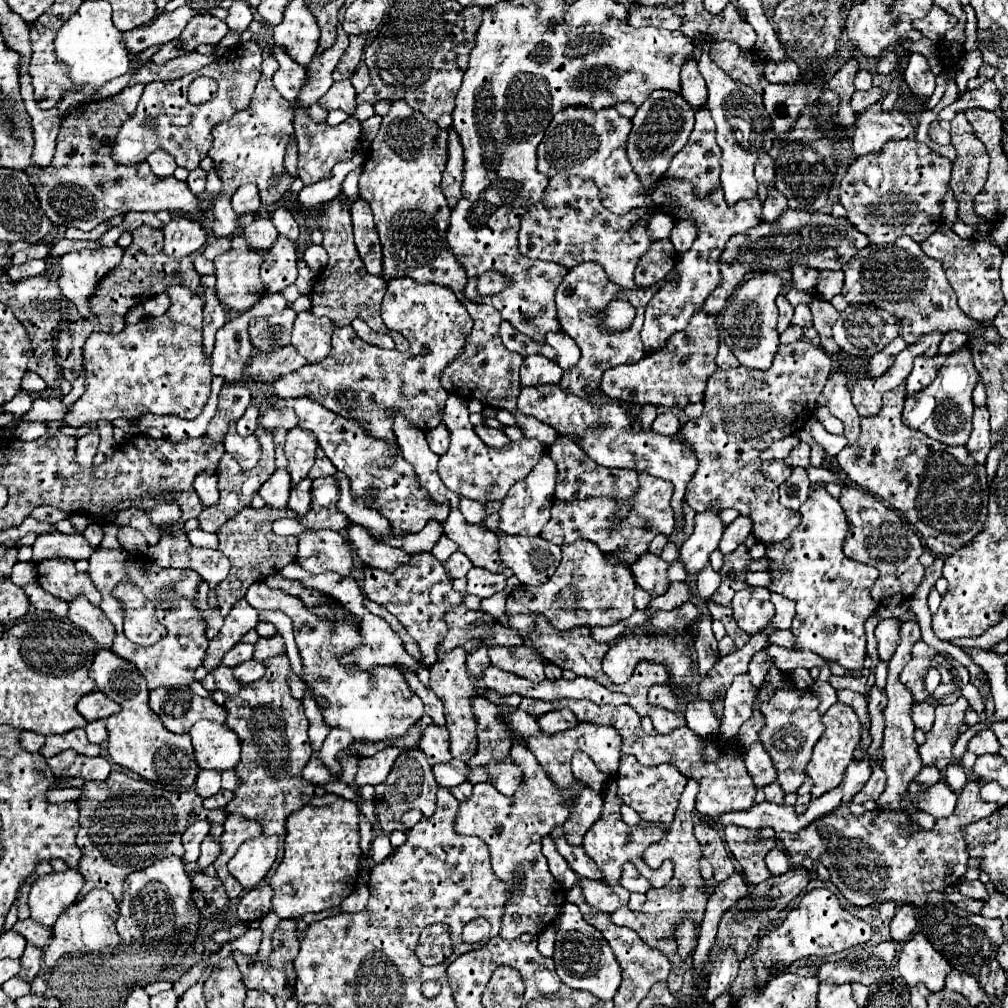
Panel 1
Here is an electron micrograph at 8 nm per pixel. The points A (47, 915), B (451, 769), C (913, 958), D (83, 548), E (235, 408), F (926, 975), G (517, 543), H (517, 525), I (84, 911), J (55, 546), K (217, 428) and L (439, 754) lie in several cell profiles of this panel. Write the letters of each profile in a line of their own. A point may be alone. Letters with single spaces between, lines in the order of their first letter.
A
B
C F
D J
E K
G
H
I
L

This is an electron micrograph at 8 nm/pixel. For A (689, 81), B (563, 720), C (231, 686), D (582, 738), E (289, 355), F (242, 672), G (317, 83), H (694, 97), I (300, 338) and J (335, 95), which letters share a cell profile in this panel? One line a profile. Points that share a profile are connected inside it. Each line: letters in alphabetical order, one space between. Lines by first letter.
A H
B
C
D
E
F
G
I
J

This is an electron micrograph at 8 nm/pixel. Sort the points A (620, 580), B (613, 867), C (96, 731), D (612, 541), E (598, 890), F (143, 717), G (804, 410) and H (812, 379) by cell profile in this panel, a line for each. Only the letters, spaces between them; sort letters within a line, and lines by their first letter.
A
B
C
D
E
F
G H

